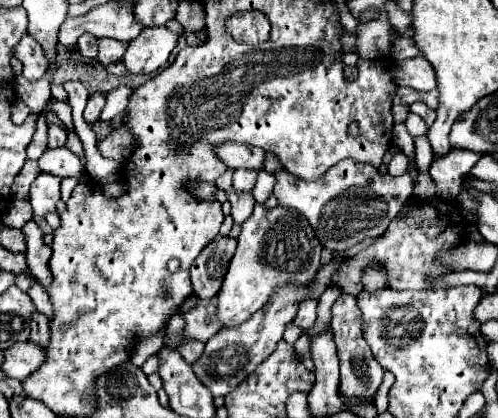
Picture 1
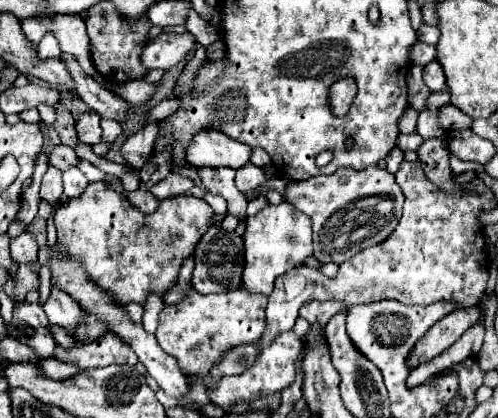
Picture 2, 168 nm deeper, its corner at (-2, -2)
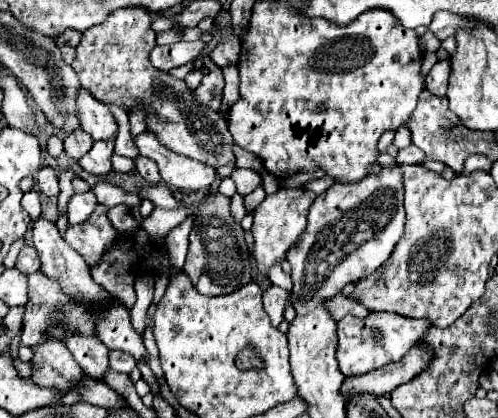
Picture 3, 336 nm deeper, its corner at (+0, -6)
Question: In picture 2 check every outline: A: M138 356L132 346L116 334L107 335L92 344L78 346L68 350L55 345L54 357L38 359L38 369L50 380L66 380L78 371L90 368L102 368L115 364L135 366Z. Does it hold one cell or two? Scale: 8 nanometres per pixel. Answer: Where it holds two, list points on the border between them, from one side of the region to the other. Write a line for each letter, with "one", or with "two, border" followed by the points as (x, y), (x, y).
A: two, border (54, 356), (60, 361), (70, 363), (78, 370)

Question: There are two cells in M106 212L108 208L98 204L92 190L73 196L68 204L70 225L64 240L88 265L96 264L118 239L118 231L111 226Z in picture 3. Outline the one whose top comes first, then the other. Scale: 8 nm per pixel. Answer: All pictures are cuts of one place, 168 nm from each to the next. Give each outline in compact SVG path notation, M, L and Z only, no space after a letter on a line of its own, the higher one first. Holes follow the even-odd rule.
M92 190L73 196L68 204L67 212L70 225L87 223L90 216L94 215L97 206L98 201Z
M98 204L87 223L69 225L64 234L65 243L77 251L88 265L96 264L100 256L118 239L118 231L111 226L106 212L108 208Z

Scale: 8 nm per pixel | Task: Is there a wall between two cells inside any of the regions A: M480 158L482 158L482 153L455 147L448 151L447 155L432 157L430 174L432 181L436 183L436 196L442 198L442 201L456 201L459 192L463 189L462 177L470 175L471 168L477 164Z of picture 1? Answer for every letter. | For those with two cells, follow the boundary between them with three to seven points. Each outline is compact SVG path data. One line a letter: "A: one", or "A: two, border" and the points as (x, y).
A: one

